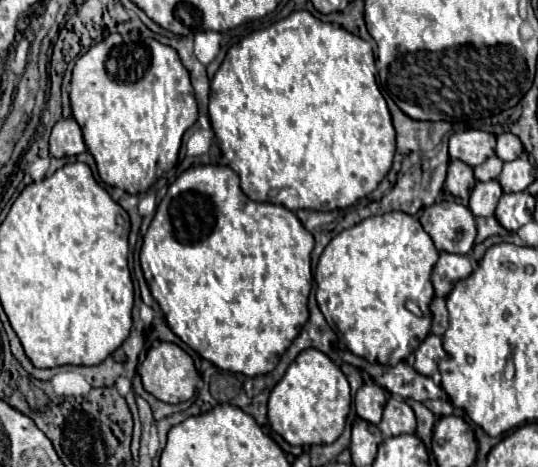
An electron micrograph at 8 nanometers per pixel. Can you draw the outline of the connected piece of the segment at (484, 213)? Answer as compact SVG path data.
M487 181L487 183L477 183L471 199L469 199L469 209L475 217L491 217L495 213L497 201L503 195L501 185L497 181Z

